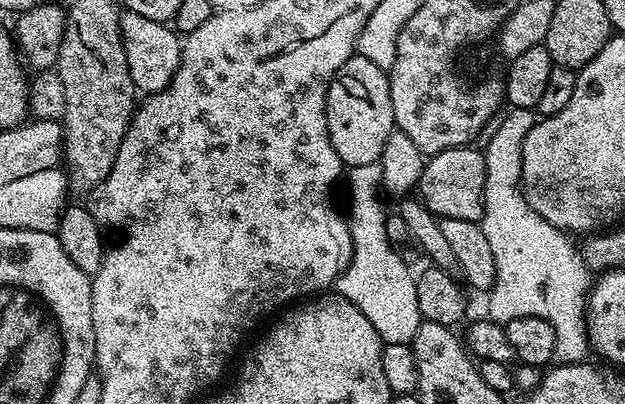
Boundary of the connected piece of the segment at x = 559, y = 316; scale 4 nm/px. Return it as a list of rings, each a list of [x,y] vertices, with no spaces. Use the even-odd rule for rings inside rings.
[[[509,108],[507,112],[499,118],[500,126],[491,130],[488,146],[482,149],[486,163],[482,224],[496,268],[496,278],[488,294],[489,318],[501,323],[523,317],[546,319],[554,327],[555,360],[566,364],[583,362],[590,353],[586,316],[590,270],[583,252],[572,246],[573,238],[546,223],[524,197],[520,184],[522,143],[536,124],[537,114],[531,109]]]

